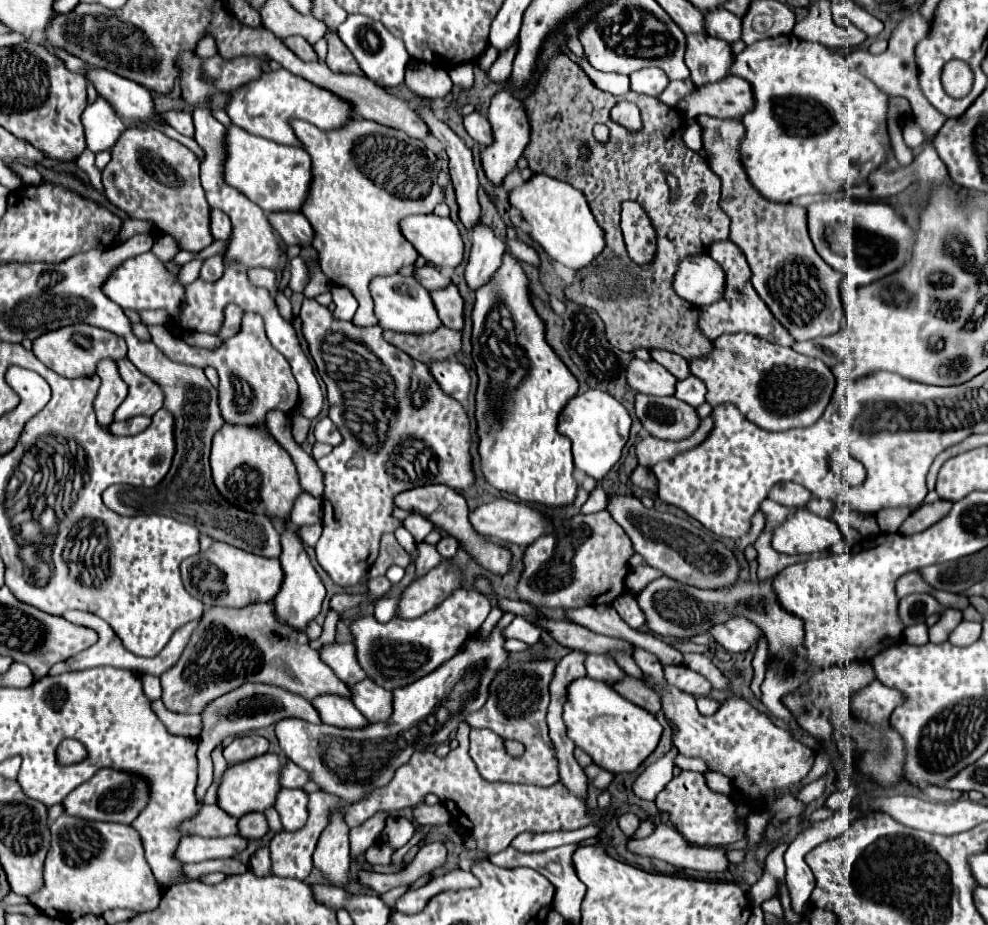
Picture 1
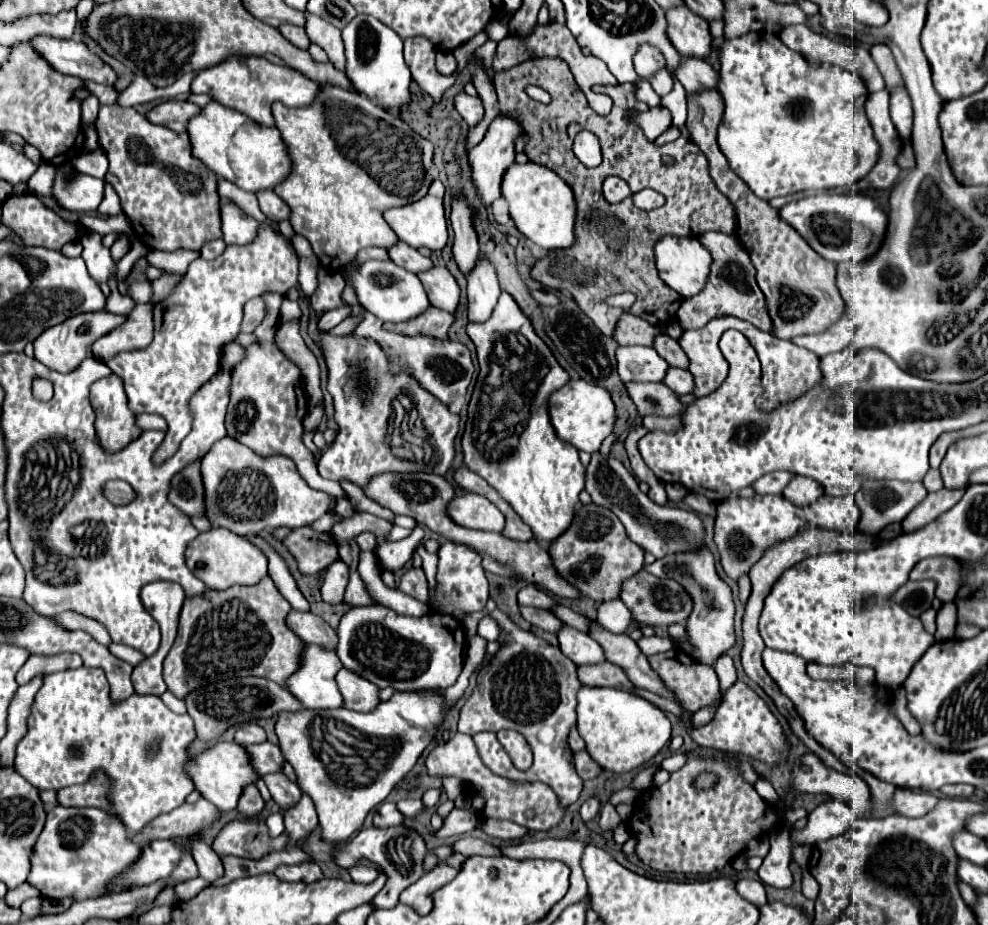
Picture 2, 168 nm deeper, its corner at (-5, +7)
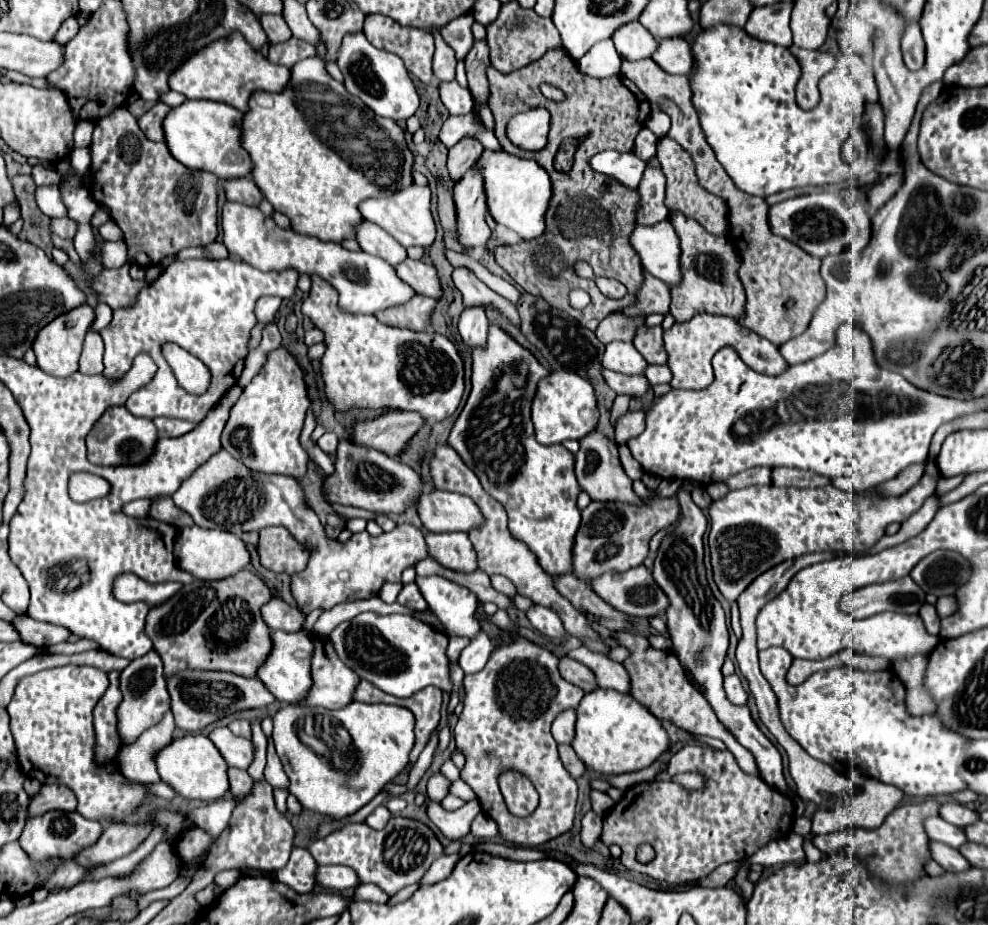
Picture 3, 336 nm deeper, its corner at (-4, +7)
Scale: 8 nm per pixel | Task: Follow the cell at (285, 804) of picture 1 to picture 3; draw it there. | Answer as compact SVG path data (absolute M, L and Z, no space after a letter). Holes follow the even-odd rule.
M269 741L269 747L267 747L265 781L267 781L273 789L289 789L289 779L287 779L287 775L285 775L285 771L283 771L281 759L277 757L275 747L273 747L273 743L271 743L271 741Z

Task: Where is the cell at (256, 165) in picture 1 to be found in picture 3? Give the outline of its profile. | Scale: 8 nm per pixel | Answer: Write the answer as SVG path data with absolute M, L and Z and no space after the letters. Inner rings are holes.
M185 101L169 111L165 125L165 141L171 155L191 169L205 169L219 179L251 177L253 161L243 149L243 113L239 109L217 101Z

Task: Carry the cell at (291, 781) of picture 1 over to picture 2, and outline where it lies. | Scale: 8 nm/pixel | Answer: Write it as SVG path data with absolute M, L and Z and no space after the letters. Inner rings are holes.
M258 743L258 745L242 745L244 751L248 751L250 759L252 759L252 769L256 771L256 775L266 775L266 773L274 773L274 771L282 771L282 751L278 745L272 743Z

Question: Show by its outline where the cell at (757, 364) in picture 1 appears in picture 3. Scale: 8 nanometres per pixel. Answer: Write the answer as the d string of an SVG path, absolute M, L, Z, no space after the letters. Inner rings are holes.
M695 315L695 319L687 323L675 323L669 331L665 331L665 347L669 353L669 369L673 371L673 389L705 389L715 379L711 359L713 355L725 347L731 345L739 351L741 359L757 373L777 377L789 369L789 363L783 359L779 347L755 331L749 331L743 327L737 319L731 317L717 317L717 315Z

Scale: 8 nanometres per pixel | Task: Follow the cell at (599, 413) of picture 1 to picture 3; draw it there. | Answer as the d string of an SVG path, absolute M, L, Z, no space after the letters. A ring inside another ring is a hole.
M553 371L549 379L541 379L537 387L537 395L533 399L533 425L535 437L543 445L563 443L567 439L583 439L591 431L597 429L599 409L595 389L587 379L571 373L571 371Z

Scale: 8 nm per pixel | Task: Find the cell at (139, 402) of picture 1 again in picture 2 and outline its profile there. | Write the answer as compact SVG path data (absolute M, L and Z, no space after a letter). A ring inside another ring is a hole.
M260 225L258 239L248 247L226 247L214 261L192 261L170 295L154 305L154 341L146 349L120 351L106 361L124 381L128 407L136 415L162 415L168 423L168 441L156 451L156 463L174 455L180 441L190 433L190 397L218 373L222 347L236 341L240 333L244 303L264 293L284 295L290 287L298 287L299 259L293 250L288 239L272 227Z

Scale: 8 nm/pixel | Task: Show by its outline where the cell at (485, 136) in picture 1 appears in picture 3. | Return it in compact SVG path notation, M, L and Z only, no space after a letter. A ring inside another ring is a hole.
M457 81L441 83L439 91L441 91L441 101L451 115L467 115L473 111L473 97L469 89L459 87Z

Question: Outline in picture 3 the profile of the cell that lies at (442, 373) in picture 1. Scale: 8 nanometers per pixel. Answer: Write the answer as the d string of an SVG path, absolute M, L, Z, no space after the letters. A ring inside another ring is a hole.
M311 275L311 291L303 301L303 315L307 315L315 327L325 333L327 351L321 357L321 373L325 381L325 393L335 403L335 409L347 411L351 407L385 411L385 409L411 409L419 411L427 421L441 421L455 413L465 389L465 369L457 347L439 333L415 333L409 329L387 327L373 315L347 313L339 307L339 293L331 283L319 275Z

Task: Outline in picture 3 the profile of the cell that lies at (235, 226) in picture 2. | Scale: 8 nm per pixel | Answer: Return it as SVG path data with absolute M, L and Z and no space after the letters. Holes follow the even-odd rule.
M227 201L221 213L221 227L223 243L229 249L229 255L251 263L261 271L283 271L293 267L299 273L317 273L339 291L339 307L343 307L345 311L375 315L389 307L409 303L417 295L413 287L409 287L403 279L397 277L395 267L387 261L375 255L367 255L363 251L347 251L337 243L325 243L315 237L299 235L293 229L277 229L273 219L265 217L257 207Z

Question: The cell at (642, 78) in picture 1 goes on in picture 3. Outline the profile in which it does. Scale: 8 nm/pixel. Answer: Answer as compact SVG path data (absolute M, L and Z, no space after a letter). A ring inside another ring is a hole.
M629 23L627 27L621 27L615 33L615 49L625 61L639 61L639 59L649 59L657 47L659 41L641 25L641 23Z

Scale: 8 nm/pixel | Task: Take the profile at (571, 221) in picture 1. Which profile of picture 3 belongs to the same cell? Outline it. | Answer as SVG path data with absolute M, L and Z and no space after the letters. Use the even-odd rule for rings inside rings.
M485 149L477 163L483 167L487 207L493 219L499 225L505 225L519 233L523 239L541 237L545 233L545 213L553 197L553 187L547 171L531 159L519 159L505 151L495 153Z

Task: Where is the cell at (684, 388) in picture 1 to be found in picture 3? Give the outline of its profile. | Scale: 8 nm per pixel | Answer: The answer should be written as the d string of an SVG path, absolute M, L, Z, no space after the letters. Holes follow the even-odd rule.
M649 365L645 371L645 377L649 379L651 385L661 385L661 383L671 383L673 373L667 365Z

